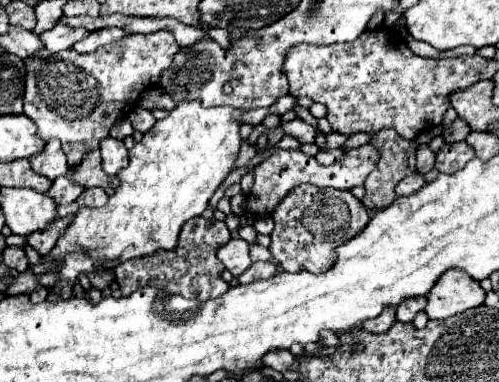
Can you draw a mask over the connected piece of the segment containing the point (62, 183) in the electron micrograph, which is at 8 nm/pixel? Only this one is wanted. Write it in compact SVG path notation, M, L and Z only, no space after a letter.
M60 176L52 182L52 188L48 190L48 196L54 198L56 204L70 204L80 196L82 190L84 190L84 186L72 182L68 176Z

